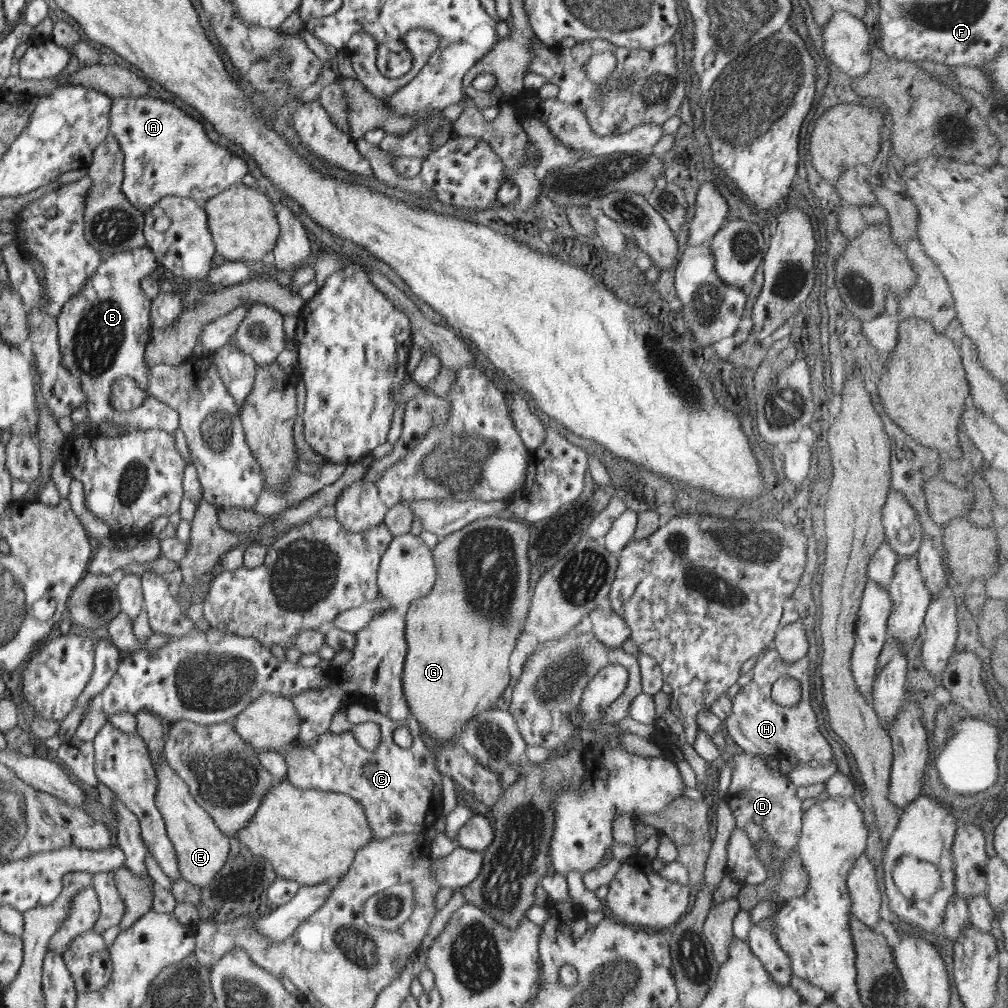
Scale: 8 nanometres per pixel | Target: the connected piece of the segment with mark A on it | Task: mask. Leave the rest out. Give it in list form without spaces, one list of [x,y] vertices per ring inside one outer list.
[[[154,95],[117,97],[115,106],[114,135],[122,144],[125,156],[123,162],[124,180],[123,194],[132,206],[144,214],[156,205],[156,202],[168,196],[190,198],[200,206],[211,201],[213,197],[230,189],[232,184],[240,182],[248,174],[248,166],[236,153],[227,147],[216,144],[199,121],[190,117],[181,108]]]

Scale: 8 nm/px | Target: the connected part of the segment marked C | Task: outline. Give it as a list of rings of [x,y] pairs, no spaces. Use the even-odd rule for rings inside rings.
[[[352,706],[345,708],[350,724],[376,722],[380,725],[381,742],[374,751],[358,745],[352,730],[342,734],[326,733],[312,746],[300,746],[297,740],[282,751],[287,766],[285,780],[300,788],[333,793],[348,794],[356,799],[368,819],[374,839],[384,839],[395,834],[422,833],[432,827],[442,816],[442,777],[435,767],[435,758],[421,734],[421,728],[414,717],[394,721],[376,710]],[[398,726],[406,726],[412,733],[410,748],[398,747],[393,740]],[[391,816],[398,816],[400,823],[394,823]]]

